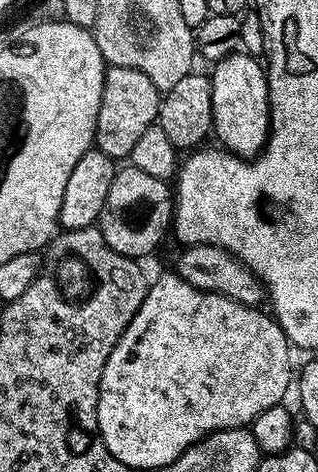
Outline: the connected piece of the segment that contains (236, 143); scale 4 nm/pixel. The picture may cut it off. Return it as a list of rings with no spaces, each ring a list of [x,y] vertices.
[[[243,52],[226,56],[211,67],[210,104],[212,105],[212,134],[229,154],[251,160],[268,143],[268,76],[261,59]]]

